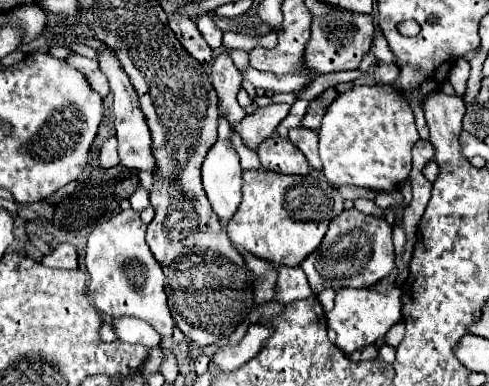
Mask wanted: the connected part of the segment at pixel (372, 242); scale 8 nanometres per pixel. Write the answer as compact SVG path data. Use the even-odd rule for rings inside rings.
M357 209L343 211L341 215L333 217L321 245L305 257L301 267L315 293L321 293L327 287L339 289L345 285L371 287L379 279L387 277L395 267L391 227L385 223L385 219L365 215Z

